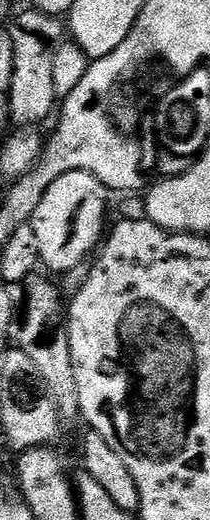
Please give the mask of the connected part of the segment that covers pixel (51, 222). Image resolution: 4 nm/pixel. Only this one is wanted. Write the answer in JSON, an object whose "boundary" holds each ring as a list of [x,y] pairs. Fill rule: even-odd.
{"boundary":[[[70,171],[49,185],[30,222],[33,232],[37,233],[39,262],[43,267],[51,271],[71,271],[88,262],[105,235],[103,222],[107,219],[107,198],[109,192],[103,183],[84,171]]]}

